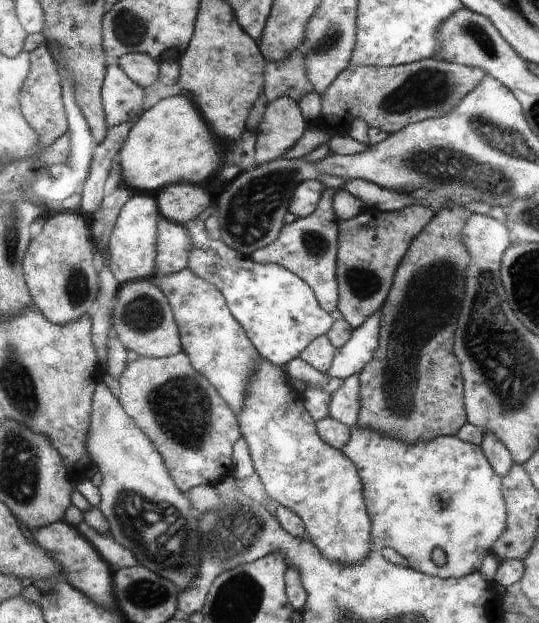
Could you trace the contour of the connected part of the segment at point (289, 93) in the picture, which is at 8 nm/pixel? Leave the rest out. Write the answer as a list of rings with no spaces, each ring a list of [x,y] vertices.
[[[297,49],[281,63],[267,62],[266,86],[263,94],[269,103],[281,97],[289,97],[298,104],[305,94],[309,94],[314,89],[309,82],[303,60],[302,50]]]

